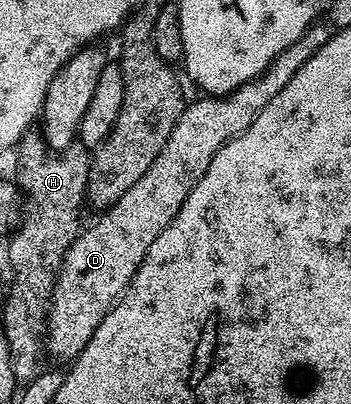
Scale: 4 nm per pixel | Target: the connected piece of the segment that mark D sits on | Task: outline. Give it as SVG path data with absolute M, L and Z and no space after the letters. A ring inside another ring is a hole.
M319 22L308 28L307 33L301 38L297 38L297 42L293 42L293 46L289 46L286 51L282 52L267 67L266 72L262 72L258 78L250 80L236 92L230 92L227 96L204 95L203 100L195 100L192 104L190 101L184 107L181 118L177 118L177 122L169 134L169 142L165 142L165 150L161 150L161 154L157 154L157 162L153 162L153 166L149 166L149 170L145 170L145 174L141 174L141 178L137 178L137 182L133 182L133 186L129 186L129 190L125 190L125 194L121 194L121 198L116 204L112 204L100 215L103 217L92 228L84 227L80 231L79 237L65 254L63 265L59 267L59 276L55 280L55 293L51 295L51 311L47 313L45 339L47 351L52 357L55 355L59 360L71 362L81 350L85 350L89 338L93 338L93 334L105 318L105 314L109 314L111 307L127 291L145 254L149 254L149 246L153 246L153 242L157 242L161 230L165 230L165 226L169 226L173 222L173 218L177 218L177 212L189 198L193 186L197 186L197 182L205 174L205 170L209 170L209 162L213 162L217 150L221 150L221 146L228 144L234 136L243 133L253 122L253 118L257 118L257 114L261 114L261 110L265 110L265 106L269 106L269 102L273 102L273 98L277 98L277 94L281 94L281 90L285 90L285 86L289 86L289 82L293 82L293 74L297 74L297 70L301 70L301 66L305 66L321 50L321 46L325 46L325 42L331 39L332 29L326 23L324 24Z

